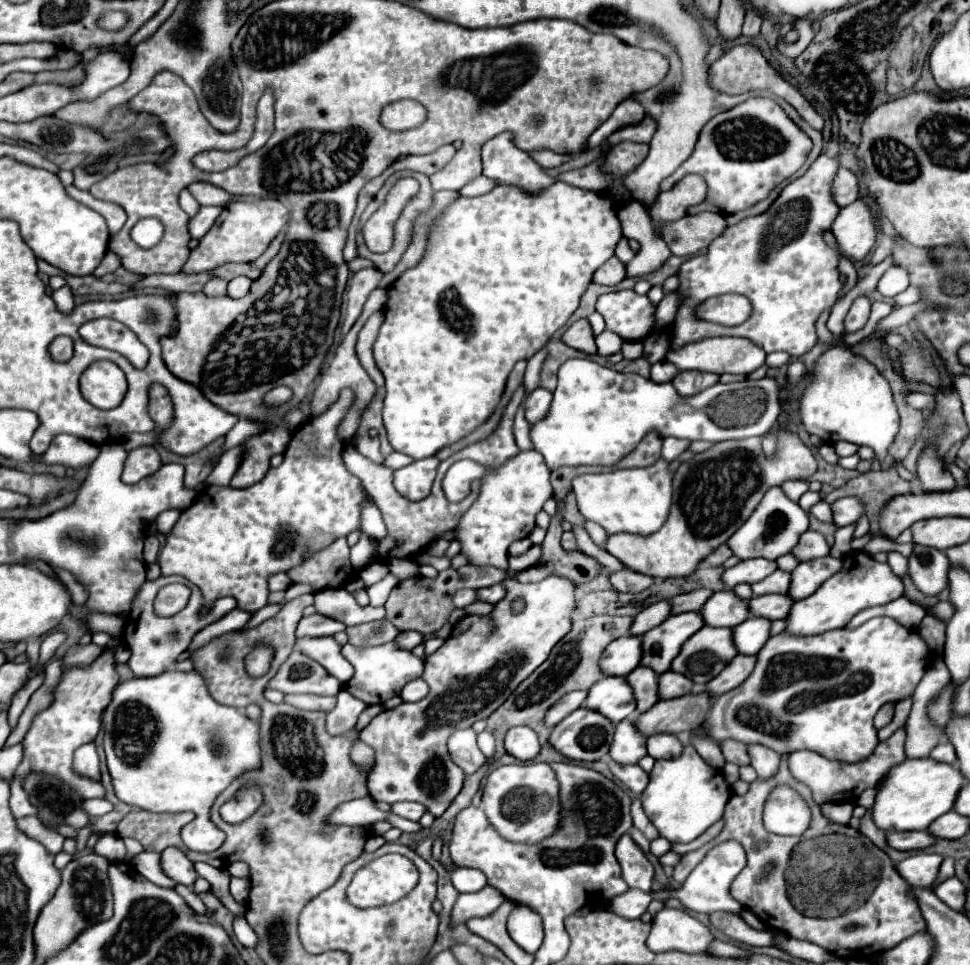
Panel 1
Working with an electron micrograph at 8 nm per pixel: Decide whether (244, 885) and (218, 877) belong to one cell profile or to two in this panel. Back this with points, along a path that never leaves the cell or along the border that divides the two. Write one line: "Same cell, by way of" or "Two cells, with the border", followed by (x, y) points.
Two cells, with the border (231, 877), (231, 884), (229, 885), (230, 894), (234, 897), (234, 900), (238, 902), (238, 904), (246, 906)

